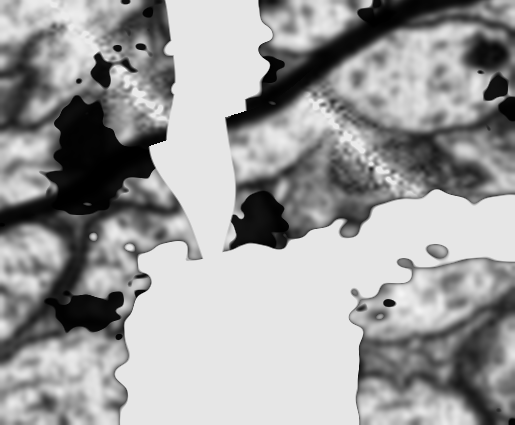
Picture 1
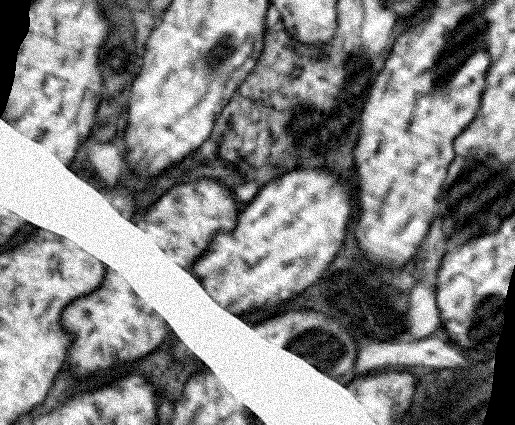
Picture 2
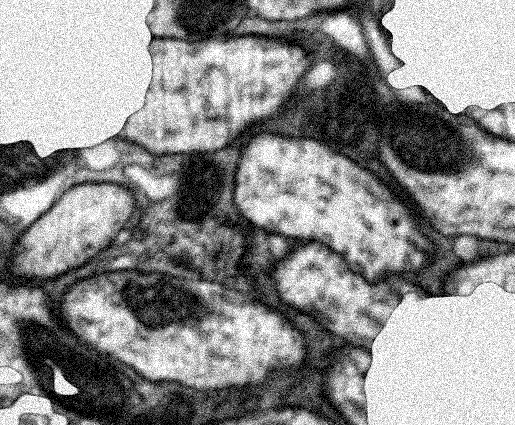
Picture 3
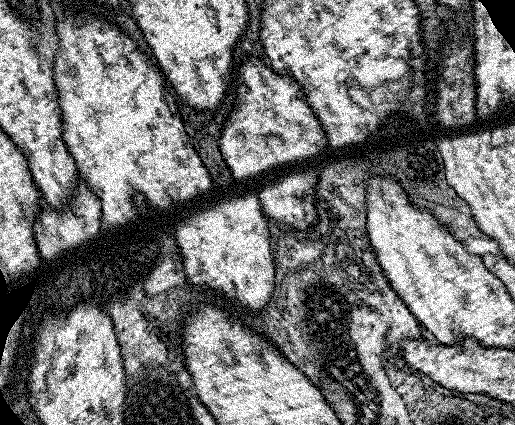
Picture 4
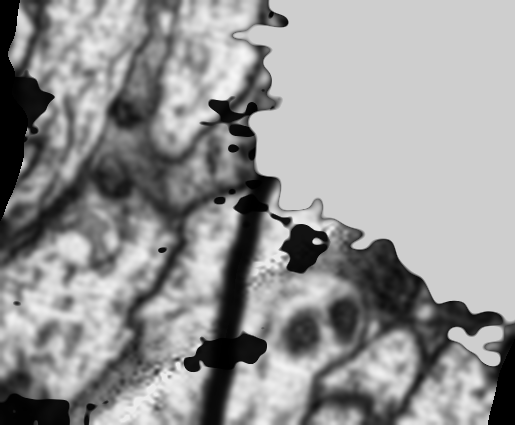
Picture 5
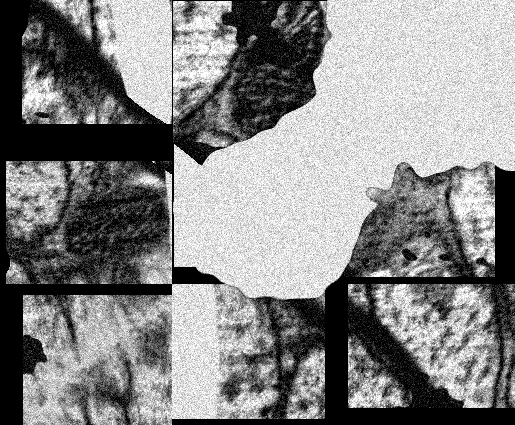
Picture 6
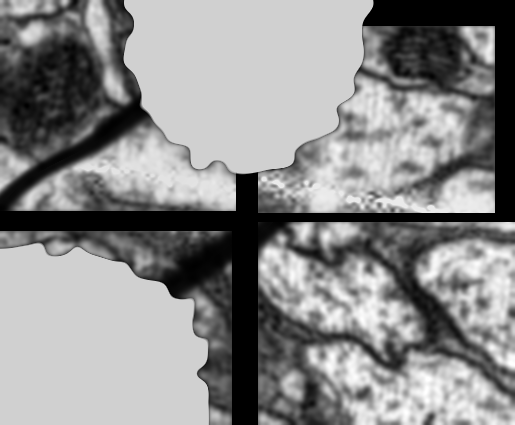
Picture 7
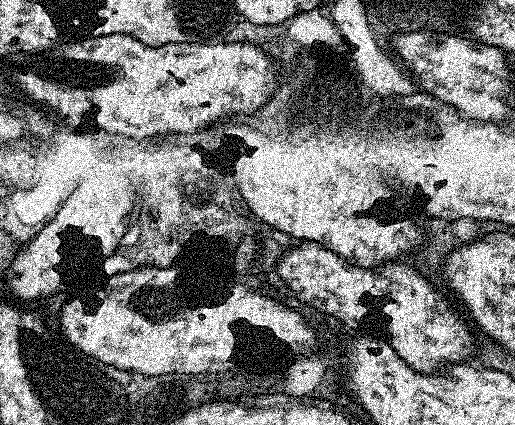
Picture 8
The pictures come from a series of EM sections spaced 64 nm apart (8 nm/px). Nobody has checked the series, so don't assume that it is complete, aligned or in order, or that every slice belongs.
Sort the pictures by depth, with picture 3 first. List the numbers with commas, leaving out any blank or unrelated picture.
3, 8, 2, 7, 1, 6, 5, 4

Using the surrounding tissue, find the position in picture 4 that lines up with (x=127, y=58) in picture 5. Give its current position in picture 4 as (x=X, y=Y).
(x=472, y=197)

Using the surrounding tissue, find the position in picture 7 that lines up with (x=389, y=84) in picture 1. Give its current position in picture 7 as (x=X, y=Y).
(x=390, y=143)

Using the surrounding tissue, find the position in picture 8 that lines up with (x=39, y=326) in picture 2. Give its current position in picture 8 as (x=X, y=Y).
(x=432, y=391)

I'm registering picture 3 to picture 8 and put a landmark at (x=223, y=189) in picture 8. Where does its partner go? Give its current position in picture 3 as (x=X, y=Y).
(x=216, y=205)

